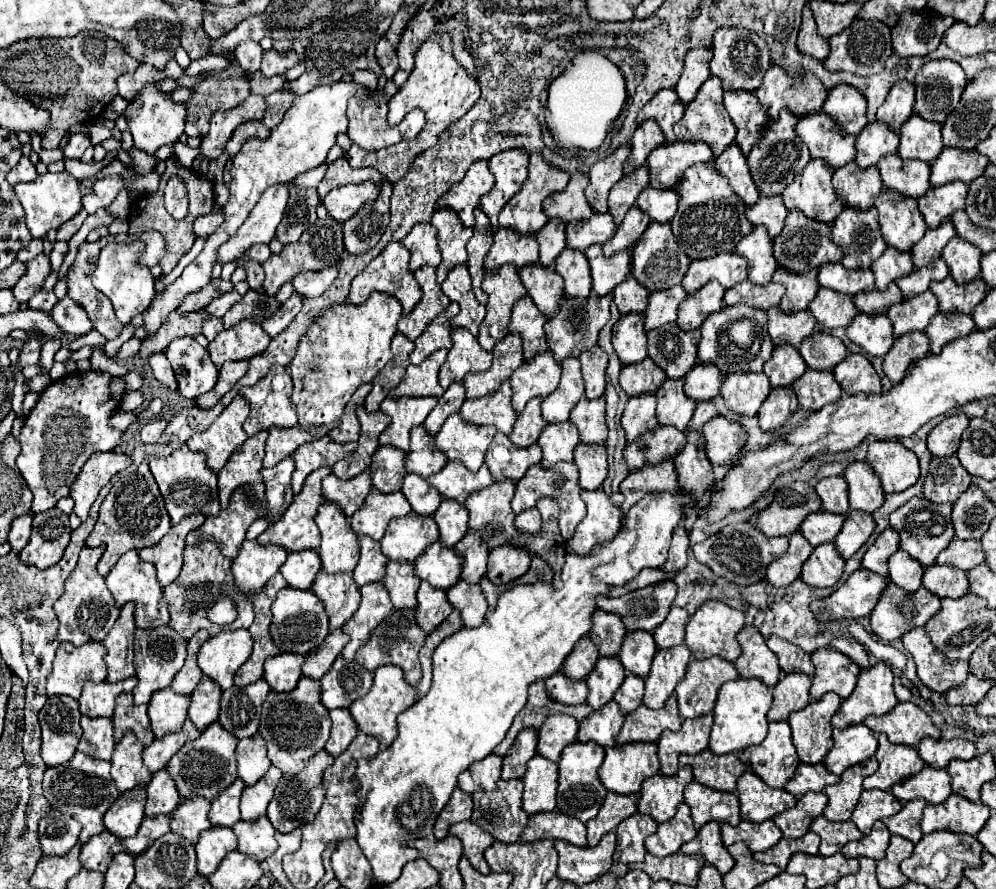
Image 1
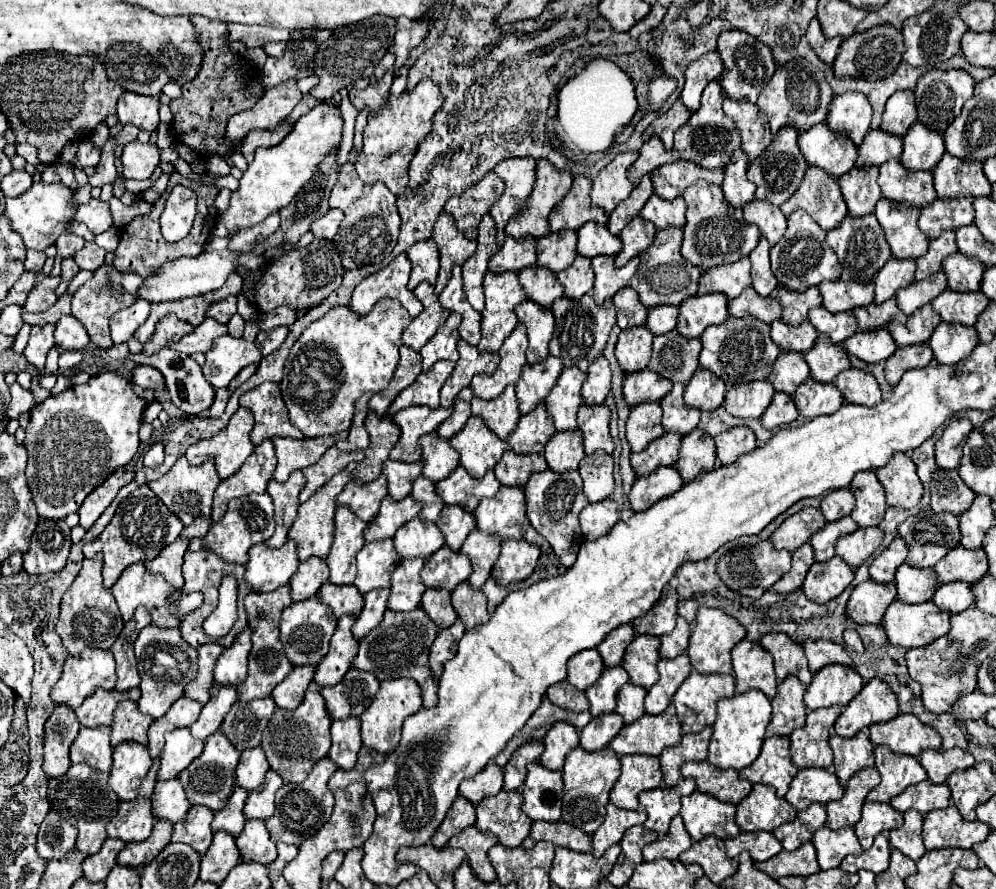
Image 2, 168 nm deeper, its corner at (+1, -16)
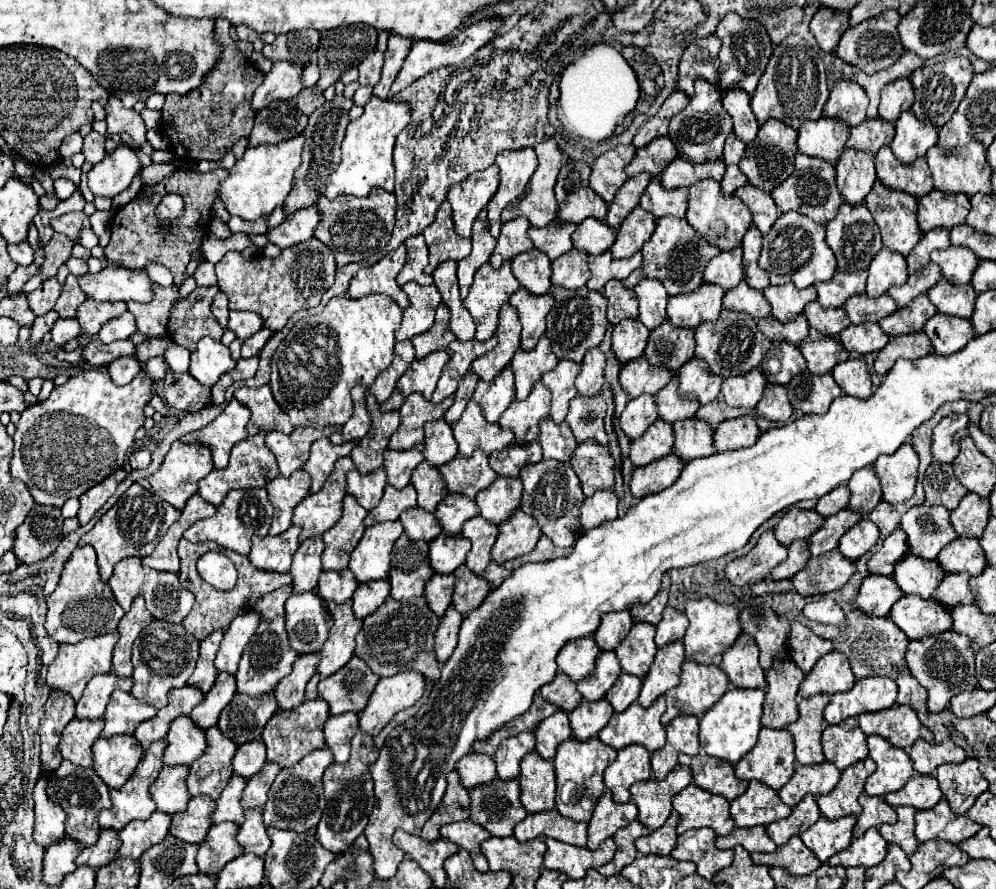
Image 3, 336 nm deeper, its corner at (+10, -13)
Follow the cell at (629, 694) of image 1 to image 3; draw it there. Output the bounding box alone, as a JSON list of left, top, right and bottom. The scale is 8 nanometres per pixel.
[606,673,642,713]

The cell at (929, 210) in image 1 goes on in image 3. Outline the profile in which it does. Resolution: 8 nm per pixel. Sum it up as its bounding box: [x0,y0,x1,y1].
[918,191,970,233]

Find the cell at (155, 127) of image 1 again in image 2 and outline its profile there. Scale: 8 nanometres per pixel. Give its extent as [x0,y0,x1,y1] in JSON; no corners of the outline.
[121,142,159,180]

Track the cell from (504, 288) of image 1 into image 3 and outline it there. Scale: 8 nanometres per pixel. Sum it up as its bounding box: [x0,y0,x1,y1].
[464,261,520,341]

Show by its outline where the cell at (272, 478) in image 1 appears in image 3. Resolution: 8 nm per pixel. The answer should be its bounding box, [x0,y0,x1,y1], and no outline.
[266,471,310,535]

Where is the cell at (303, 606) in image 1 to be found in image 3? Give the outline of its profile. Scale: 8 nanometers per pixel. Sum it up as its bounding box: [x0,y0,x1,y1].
[286,593,332,653]

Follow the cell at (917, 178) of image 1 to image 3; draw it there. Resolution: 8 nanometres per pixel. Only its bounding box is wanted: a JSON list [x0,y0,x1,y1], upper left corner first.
[874,145,932,197]

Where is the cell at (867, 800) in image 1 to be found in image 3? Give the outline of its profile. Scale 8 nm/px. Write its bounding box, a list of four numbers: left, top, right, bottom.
[854,795,896,837]

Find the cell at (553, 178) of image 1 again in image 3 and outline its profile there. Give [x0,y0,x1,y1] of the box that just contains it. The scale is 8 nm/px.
[512,139,568,227]

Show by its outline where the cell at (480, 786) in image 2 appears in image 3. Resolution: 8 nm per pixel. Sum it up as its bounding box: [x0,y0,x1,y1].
[458,753,496,789]

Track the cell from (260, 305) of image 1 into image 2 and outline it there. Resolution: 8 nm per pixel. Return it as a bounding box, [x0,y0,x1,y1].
[169,318,227,356]

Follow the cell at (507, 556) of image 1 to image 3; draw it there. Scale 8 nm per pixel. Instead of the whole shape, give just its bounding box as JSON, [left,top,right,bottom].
[492,509,540,565]

